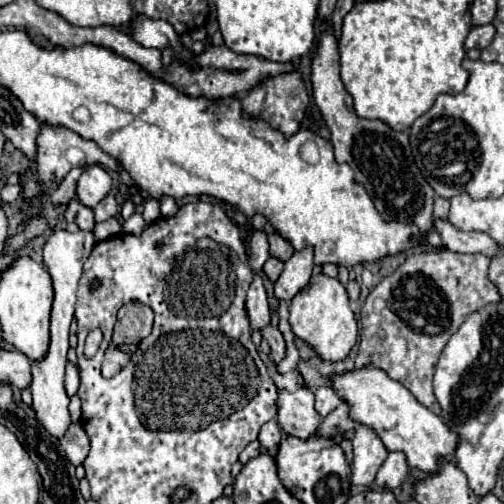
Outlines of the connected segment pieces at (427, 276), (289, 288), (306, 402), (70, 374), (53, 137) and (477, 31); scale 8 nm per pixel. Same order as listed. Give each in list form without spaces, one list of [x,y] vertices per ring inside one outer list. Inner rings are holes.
[[[433,249],[433,251],[409,255],[403,265],[399,265],[389,277],[385,277],[377,287],[371,289],[367,301],[363,303],[361,319],[359,319],[361,321],[361,339],[359,339],[359,353],[357,353],[355,367],[359,369],[363,365],[375,365],[375,367],[383,369],[385,373],[389,373],[391,379],[405,385],[421,405],[425,405],[435,415],[441,415],[439,403],[435,401],[435,395],[431,389],[431,377],[433,377],[433,365],[435,365],[443,345],[447,345],[449,337],[455,333],[455,329],[459,329],[459,325],[467,319],[467,315],[475,313],[475,309],[483,307],[487,303],[501,301],[495,285],[491,285],[491,281],[487,281],[489,261],[491,259],[481,253],[461,255],[461,253],[453,253],[449,249]],[[375,301],[381,301],[383,307],[375,305]]]
[[[313,247],[295,251],[291,259],[285,261],[285,269],[275,281],[277,299],[283,299],[289,303],[309,283],[311,269],[313,269]]]
[[[279,389],[277,397],[277,423],[279,427],[293,437],[307,439],[317,433],[319,421],[323,419],[313,407],[315,395],[311,389],[285,391]]]
[[[67,363],[67,373],[65,373],[65,389],[67,389],[67,395],[73,397],[79,389],[79,373],[77,369],[73,367],[73,363]]]
[[[41,123],[41,131],[37,135],[37,157],[35,157],[35,165],[37,165],[37,173],[41,175],[41,181],[51,189],[55,189],[55,185],[59,185],[59,181],[73,169],[73,167],[89,167],[89,165],[103,165],[107,169],[115,169],[119,171],[117,167],[117,161],[107,155],[95,141],[89,141],[89,139],[83,139],[81,135],[77,135],[75,131],[63,127],[63,125],[49,125],[49,123]]]
[[[479,25],[473,27],[465,39],[465,49],[485,49],[495,37],[495,27],[493,25]]]

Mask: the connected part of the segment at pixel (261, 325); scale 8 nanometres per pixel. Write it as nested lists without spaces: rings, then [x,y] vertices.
[[[259,275],[253,277],[251,287],[247,291],[245,311],[247,311],[247,319],[251,323],[251,329],[261,331],[269,325],[269,303],[267,303],[267,295],[263,289],[263,279]]]

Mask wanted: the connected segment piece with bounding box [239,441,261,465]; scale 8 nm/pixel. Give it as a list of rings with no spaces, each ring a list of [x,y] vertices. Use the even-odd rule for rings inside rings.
[[[253,441],[253,443],[249,443],[249,445],[243,449],[243,453],[239,455],[239,461],[245,465],[249,459],[257,457],[259,453],[261,453],[261,445],[259,445],[259,441]]]

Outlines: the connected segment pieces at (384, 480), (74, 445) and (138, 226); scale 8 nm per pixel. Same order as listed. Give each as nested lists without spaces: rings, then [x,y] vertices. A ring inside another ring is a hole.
[[[391,451],[389,457],[385,459],[385,463],[381,465],[381,469],[375,477],[375,483],[383,489],[397,489],[397,487],[401,487],[407,473],[409,473],[409,465],[407,465],[405,455],[401,451]]]
[[[71,423],[65,437],[61,439],[61,445],[67,453],[67,459],[73,465],[81,465],[89,453],[89,437],[81,423]]]
[[[133,213],[125,223],[123,223],[123,233],[131,233],[131,235],[139,235],[143,233],[147,227],[147,223],[143,221],[143,217],[139,213]]]

